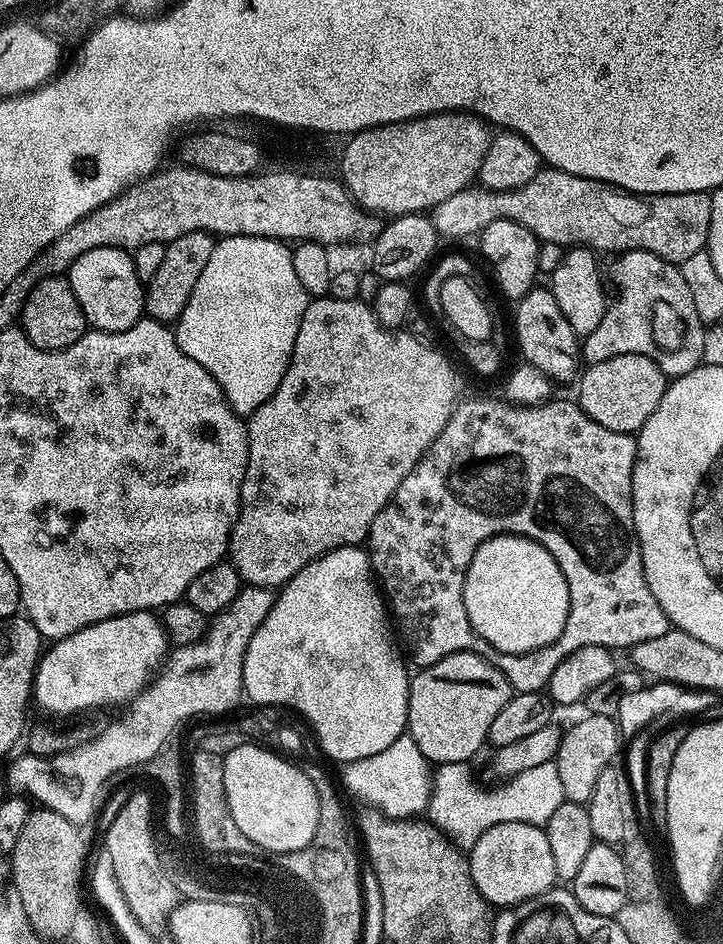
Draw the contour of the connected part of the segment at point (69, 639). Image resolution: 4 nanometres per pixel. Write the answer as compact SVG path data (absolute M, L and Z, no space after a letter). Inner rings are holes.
M147 611L106 618L55 641L52 649L49 652L47 649L36 665L35 703L37 700L46 711L56 716L68 716L71 712L84 712L103 704L123 705L129 701L166 656L163 625L152 616L155 615ZM79 652L84 652L84 664L76 660L67 664L68 656L76 656Z

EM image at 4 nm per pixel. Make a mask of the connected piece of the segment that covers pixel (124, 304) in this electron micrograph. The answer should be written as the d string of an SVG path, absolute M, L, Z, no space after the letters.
M109 246L86 250L82 258L68 267L66 279L74 290L74 298L78 298L78 306L82 306L82 314L95 331L121 332L141 320L145 285L138 278L132 257L125 249Z

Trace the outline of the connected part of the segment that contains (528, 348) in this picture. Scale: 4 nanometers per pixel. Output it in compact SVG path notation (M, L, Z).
M533 287L515 305L516 324L514 320L514 340L520 343L520 352L527 363L542 370L545 376L553 382L559 380L577 379L582 368L582 344L575 330L566 322L562 310L558 310L558 302L554 294L547 288Z

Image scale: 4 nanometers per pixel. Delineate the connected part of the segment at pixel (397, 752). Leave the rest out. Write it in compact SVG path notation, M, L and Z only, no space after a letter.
M399 736L381 753L347 761L343 768L342 780L345 786L370 803L367 805L392 819L407 819L427 809L431 785L430 768L412 736Z

